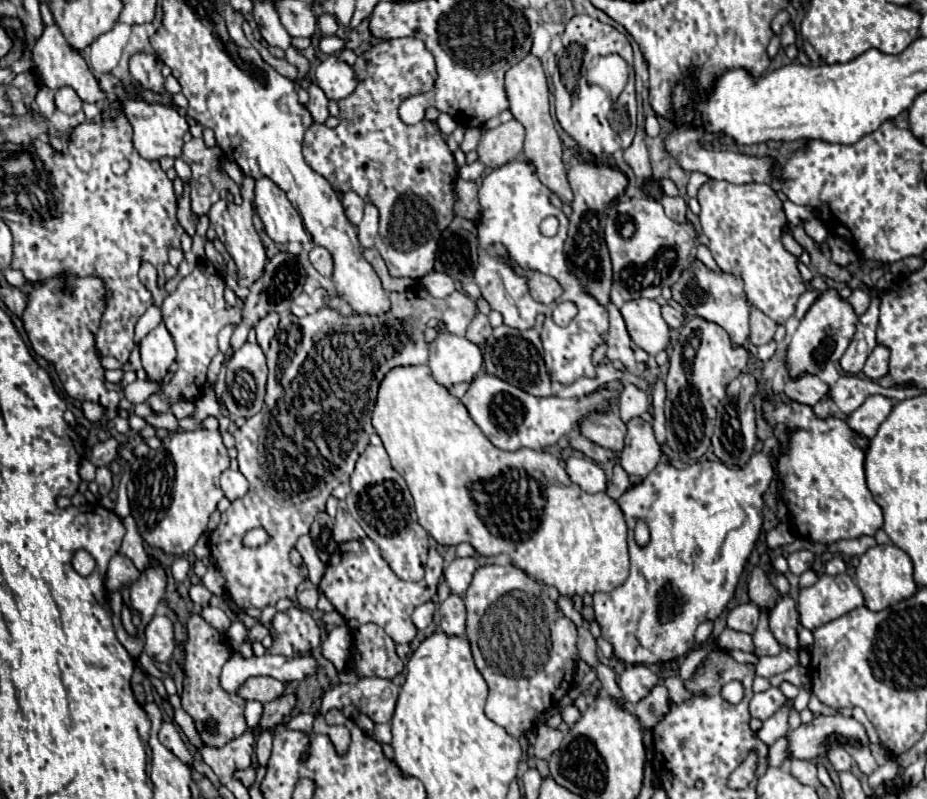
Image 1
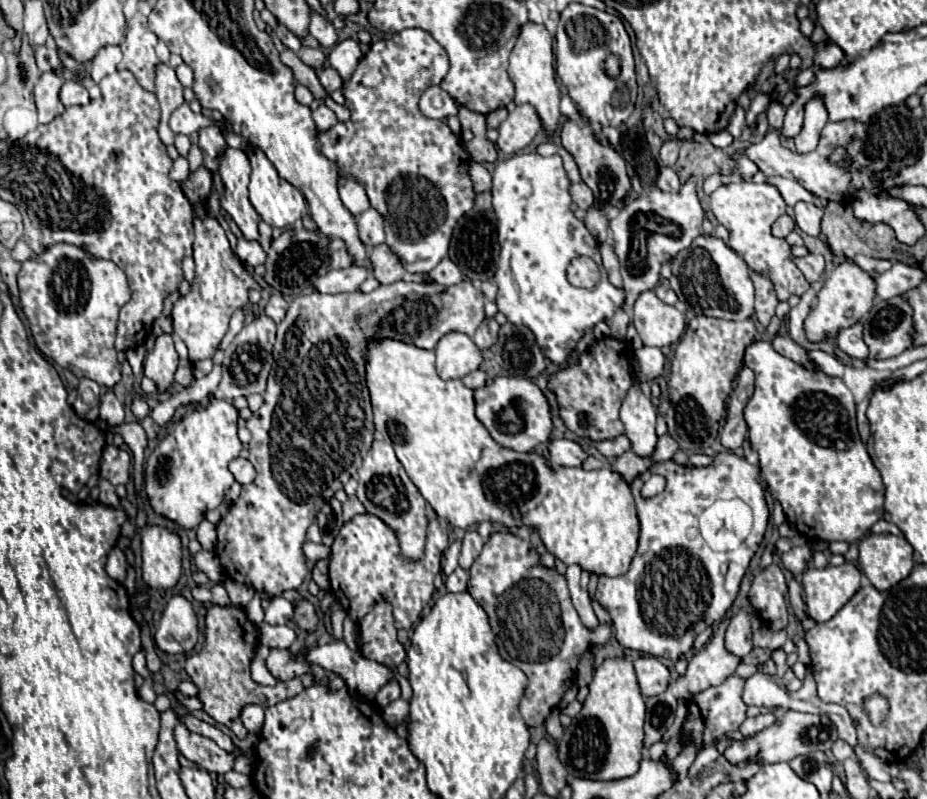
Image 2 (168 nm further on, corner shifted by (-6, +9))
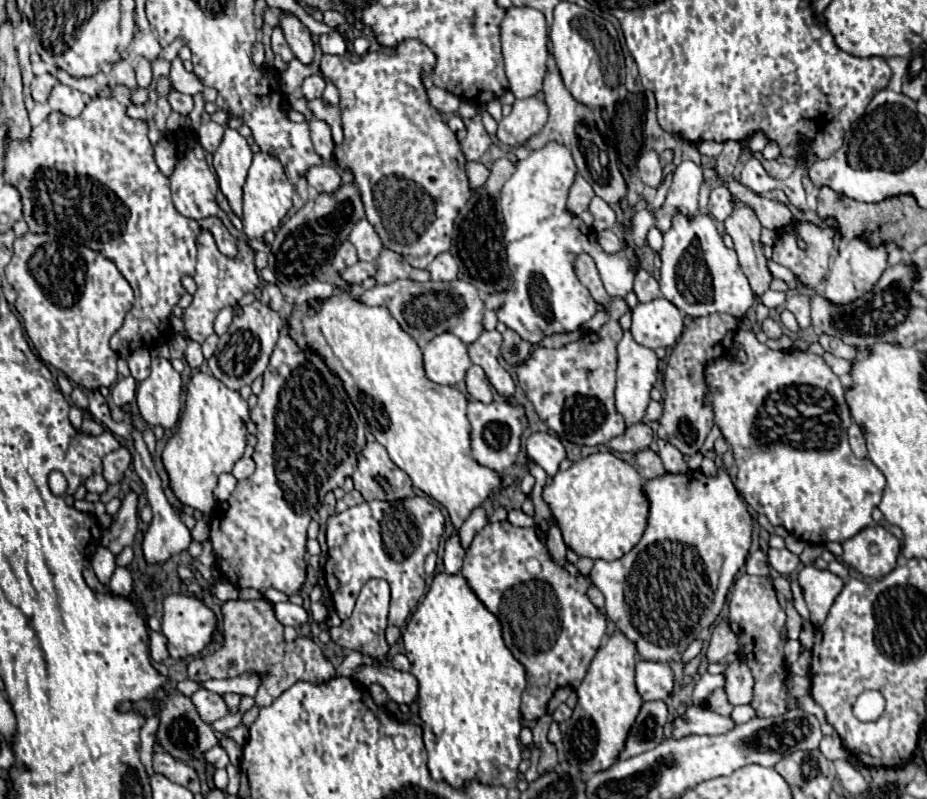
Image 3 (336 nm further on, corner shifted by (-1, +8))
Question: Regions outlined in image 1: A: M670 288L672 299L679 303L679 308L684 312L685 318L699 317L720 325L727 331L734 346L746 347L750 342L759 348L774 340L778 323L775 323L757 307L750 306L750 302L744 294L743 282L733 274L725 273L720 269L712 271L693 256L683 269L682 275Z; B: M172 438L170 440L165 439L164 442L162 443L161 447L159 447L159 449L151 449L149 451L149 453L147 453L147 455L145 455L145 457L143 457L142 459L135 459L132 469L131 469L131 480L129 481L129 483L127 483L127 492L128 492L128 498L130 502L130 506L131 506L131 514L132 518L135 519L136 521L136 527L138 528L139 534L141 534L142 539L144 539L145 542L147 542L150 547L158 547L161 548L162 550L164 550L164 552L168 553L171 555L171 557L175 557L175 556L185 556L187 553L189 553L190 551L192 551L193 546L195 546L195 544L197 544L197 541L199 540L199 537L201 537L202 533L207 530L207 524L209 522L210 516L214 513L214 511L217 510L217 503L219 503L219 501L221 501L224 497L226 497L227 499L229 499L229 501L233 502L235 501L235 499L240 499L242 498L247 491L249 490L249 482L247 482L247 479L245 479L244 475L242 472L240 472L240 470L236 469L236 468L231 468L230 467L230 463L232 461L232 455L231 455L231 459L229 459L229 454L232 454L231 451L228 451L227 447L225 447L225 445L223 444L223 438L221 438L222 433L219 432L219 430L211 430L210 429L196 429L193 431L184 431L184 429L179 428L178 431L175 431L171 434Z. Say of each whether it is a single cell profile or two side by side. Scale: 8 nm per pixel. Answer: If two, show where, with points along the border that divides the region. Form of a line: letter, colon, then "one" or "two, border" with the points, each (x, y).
A: two, border (750, 306), (748, 314), (748, 341)
B: two, border (230, 468), (227, 468), (219, 476), (219, 485), (224, 496)

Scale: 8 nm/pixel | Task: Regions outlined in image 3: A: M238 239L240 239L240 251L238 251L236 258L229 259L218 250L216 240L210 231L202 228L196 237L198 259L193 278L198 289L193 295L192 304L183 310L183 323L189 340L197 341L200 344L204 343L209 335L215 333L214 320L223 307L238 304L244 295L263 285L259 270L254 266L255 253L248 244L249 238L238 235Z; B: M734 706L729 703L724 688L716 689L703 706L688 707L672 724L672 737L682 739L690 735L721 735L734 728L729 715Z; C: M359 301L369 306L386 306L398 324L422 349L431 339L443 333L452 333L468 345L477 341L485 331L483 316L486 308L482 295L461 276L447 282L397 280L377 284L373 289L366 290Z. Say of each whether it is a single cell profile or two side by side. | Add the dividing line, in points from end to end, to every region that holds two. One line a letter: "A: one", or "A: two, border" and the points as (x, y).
A: one
B: two, border (704, 705), (724, 716), (729, 716)
C: one

